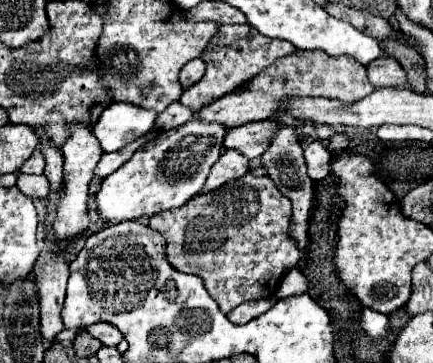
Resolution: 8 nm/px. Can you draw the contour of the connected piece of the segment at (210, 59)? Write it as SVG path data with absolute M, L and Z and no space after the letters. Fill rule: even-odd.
M244 23L244 25L220 25L216 37L212 37L212 41L208 43L208 49L204 49L204 57L202 57L206 63L204 77L196 85L188 87L182 93L180 103L198 111L202 105L210 103L212 99L218 99L218 97L238 89L240 85L248 83L252 77L256 77L256 73L260 73L268 65L272 65L272 61L286 57L288 53L294 53L294 51L296 51L296 47L290 41L268 39L268 37L260 35L256 29L252 29L248 23Z

